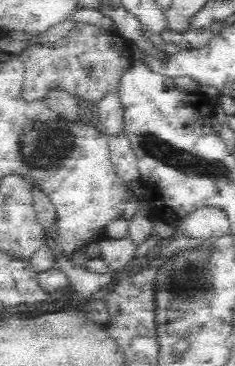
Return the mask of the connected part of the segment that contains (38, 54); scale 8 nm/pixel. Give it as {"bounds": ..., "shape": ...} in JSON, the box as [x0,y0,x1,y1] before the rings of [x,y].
{"bounds":[19,23,135,108],"shape":[[[76,23],[65,38],[47,44],[35,43],[19,53],[23,60],[22,98],[28,103],[44,102],[49,90],[62,89],[72,97],[90,102],[95,108],[108,94],[116,94],[120,79],[135,60],[131,42],[106,34],[90,24]]]}

